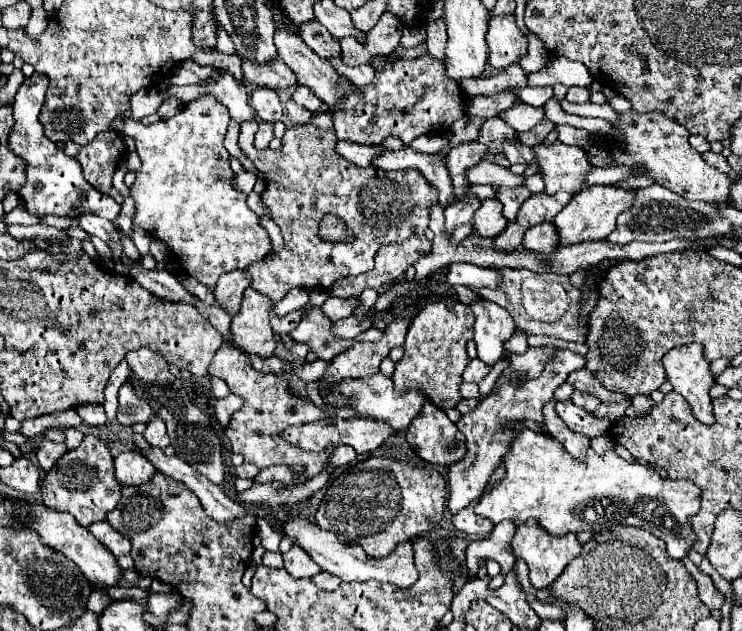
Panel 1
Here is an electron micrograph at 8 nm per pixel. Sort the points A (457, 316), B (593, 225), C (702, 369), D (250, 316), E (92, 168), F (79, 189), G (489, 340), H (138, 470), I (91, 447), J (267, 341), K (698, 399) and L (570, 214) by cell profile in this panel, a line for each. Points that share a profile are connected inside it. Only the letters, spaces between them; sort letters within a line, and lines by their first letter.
A
B L
C K
D J
E
F
G
H
I

